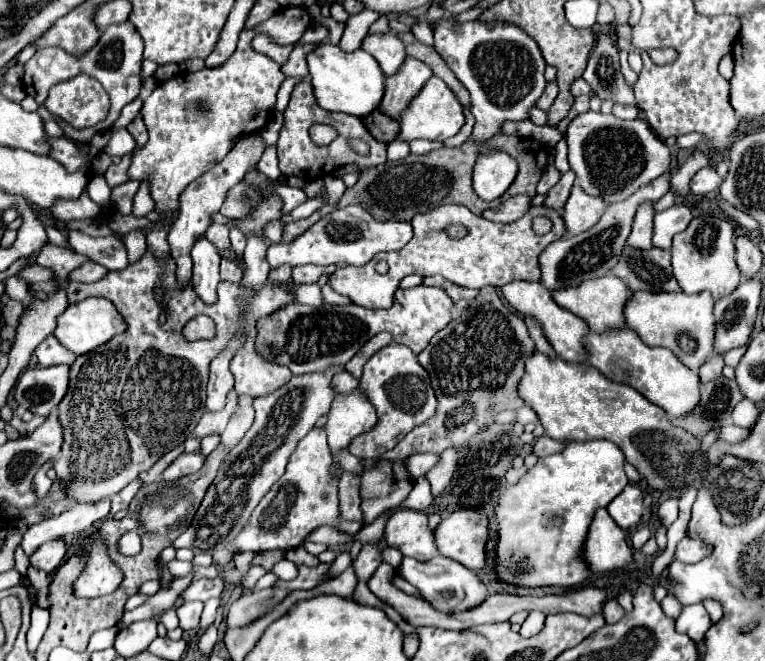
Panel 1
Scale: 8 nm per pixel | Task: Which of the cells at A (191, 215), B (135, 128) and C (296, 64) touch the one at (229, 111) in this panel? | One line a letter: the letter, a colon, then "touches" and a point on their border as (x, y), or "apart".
A: touches (201, 175)
B: touches (146, 129)
C: touches (281, 71)

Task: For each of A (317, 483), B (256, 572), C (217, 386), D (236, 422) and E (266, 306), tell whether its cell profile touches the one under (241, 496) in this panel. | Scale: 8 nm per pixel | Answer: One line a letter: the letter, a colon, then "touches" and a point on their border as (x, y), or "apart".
A: touches (272, 484)
B: apart
C: apart
D: touches (251, 425)
E: touches (275, 389)

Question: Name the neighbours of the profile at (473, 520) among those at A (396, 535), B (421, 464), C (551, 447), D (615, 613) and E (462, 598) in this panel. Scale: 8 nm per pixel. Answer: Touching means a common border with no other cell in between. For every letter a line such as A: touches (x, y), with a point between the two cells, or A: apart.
A: touches (435, 543)
B: apart
C: apart
D: apart
E: touches (459, 562)

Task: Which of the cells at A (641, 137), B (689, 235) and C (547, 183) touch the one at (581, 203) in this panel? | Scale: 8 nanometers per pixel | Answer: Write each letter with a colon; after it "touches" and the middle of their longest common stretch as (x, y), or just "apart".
A: touches (589, 193)
B: apart
C: apart

